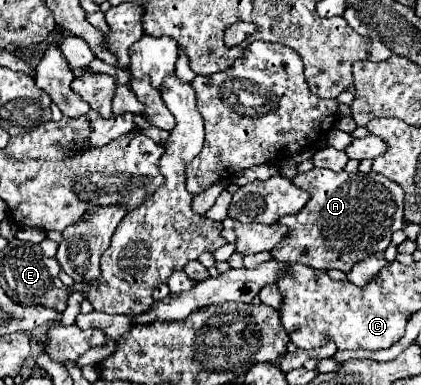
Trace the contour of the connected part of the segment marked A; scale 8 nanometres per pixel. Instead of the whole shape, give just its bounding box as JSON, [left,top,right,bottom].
[271,168,403,272]

